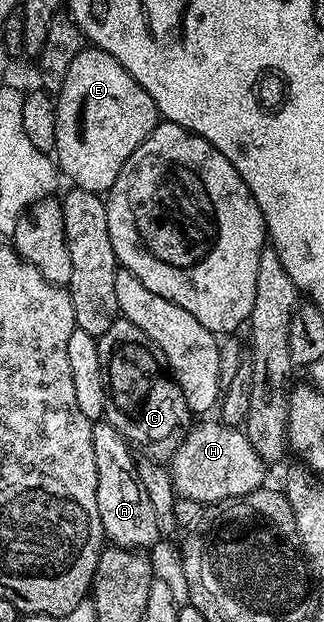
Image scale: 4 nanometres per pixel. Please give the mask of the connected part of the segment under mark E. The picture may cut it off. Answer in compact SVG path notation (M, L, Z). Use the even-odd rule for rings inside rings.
M91 45L74 57L55 101L55 162L71 186L97 193L106 193L112 188L130 153L150 137L162 119L150 93L146 93L110 53Z

